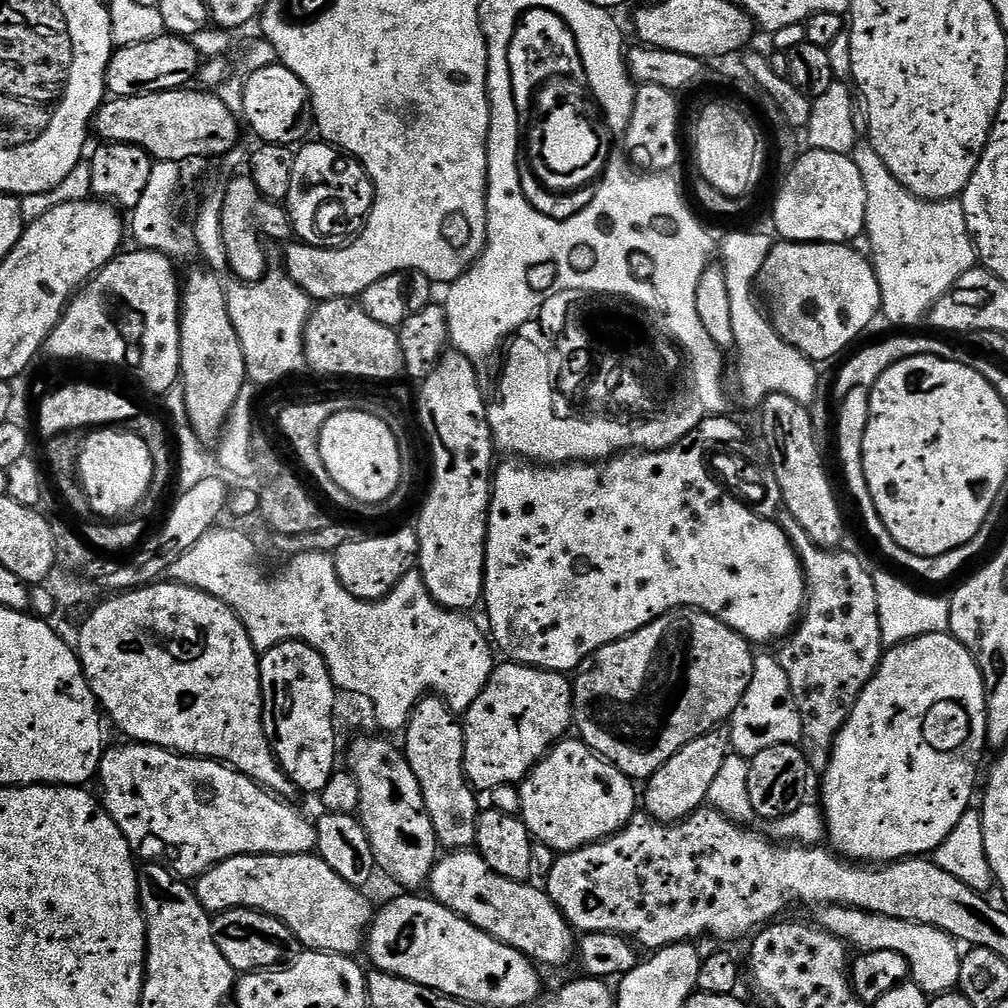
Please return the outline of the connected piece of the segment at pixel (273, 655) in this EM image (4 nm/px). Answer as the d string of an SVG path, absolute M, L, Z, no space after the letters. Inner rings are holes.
M282 640L260 656L266 738L282 770L301 792L318 794L330 782L336 764L334 702L338 691L330 670L318 654L301 640Z

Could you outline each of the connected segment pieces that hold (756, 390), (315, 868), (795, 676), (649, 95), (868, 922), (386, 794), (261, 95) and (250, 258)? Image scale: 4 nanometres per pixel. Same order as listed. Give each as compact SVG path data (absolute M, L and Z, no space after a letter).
M728 232L720 240L719 263L726 274L726 286L730 290L730 318L734 322L734 338L736 339L735 351L740 352L740 388L750 403L759 405L772 393L786 394L794 398L799 404L811 405L811 400L816 396L816 387L820 384L820 376L816 373L817 365L802 355L796 347L785 342L772 327L772 321L756 309L752 301L752 284L759 281L762 266L766 266L766 258L770 258L770 252L774 243L773 237L764 232Z
M309 854L306 856L232 856L229 860L224 860L220 864L214 865L204 872L195 881L194 891L198 902L202 902L202 906L210 914L219 914L221 912L229 912L231 908L252 908L255 912L265 912L267 916L273 916L281 920L296 937L299 938L301 945L305 949L314 952L333 952L339 956L357 955L356 951L363 949L366 944L366 933L374 919L374 907L370 901L364 897L365 893L359 888L350 886L350 882L346 882L346 878L338 878L338 874L334 874L334 870L330 870L330 866L326 866L326 862L319 854Z
M785 515L783 519L784 532L792 540L800 556L800 565L804 567L806 603L798 627L779 645L778 659L782 670L786 670L786 678L790 678L790 690L794 690L794 702L798 706L804 731L802 747L811 771L823 774L828 768L828 754L832 751L836 735L842 730L846 718L850 718L854 702L858 702L886 651L882 626L878 622L878 590L874 586L873 573L868 572L867 566L858 557L851 556L845 550L819 548L794 517Z
M642 84L637 87L634 114L623 129L624 148L628 151L627 159L637 164L644 174L664 174L680 160L680 104L677 93L662 86Z
M824 906L819 912L819 927L825 928L827 932L834 934L853 949L860 948L856 950L861 953L894 950L894 954L905 956L911 979L929 997L939 996L942 992L951 992L959 985L962 948L950 934L934 926L915 924L909 920L895 920L882 914L863 912L860 908Z
M360 736L348 752L348 764L360 791L358 819L374 850L377 869L389 872L404 887L401 889L423 889L420 887L429 883L438 859L438 845L434 826L424 809L418 778L414 778L414 770L410 770L403 751L388 740Z
M279 62L266 65L257 72L250 72L245 82L245 108L242 116L246 124L248 119L247 127L251 132L265 144L300 146L309 139L308 131L311 133L314 128L312 106L302 78L298 78L298 74Z
M246 174L236 175L223 189L222 240L225 243L229 271L242 281L260 281L268 269L266 254L260 240L260 230L274 240L288 242L295 232L287 209L264 198L252 178Z

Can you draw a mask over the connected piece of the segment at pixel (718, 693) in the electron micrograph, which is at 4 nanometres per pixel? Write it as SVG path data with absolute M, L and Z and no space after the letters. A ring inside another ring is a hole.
M679 608L668 612L654 622L642 626L642 630L602 646L596 653L586 657L580 663L572 680L572 718L575 731L580 731L577 732L579 739L583 740L584 745L591 752L596 753L603 760L610 761L619 772L626 774L629 780L647 782L664 763L669 762L670 758L673 758L674 754L678 754L687 743L693 742L700 735L704 735L714 728L721 727L725 722L731 721L738 702L742 702L742 694L746 694L746 686L750 686L753 659L753 645L734 630L730 630L730 626L726 626L718 618L705 612L699 612L696 608Z

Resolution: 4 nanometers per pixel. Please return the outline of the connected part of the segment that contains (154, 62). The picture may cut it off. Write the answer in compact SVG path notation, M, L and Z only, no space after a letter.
M165 34L150 42L117 47L108 64L107 91L113 97L141 96L147 92L169 92L191 85L197 79L202 57L185 37Z

